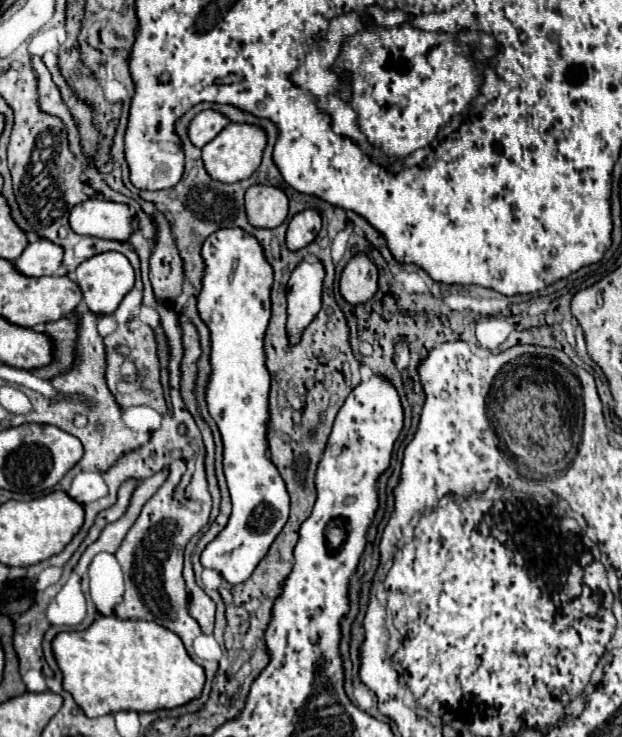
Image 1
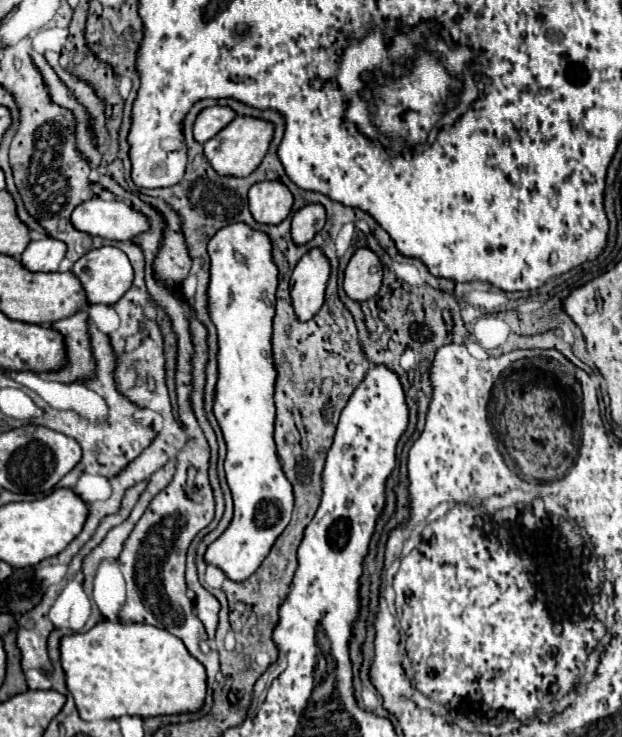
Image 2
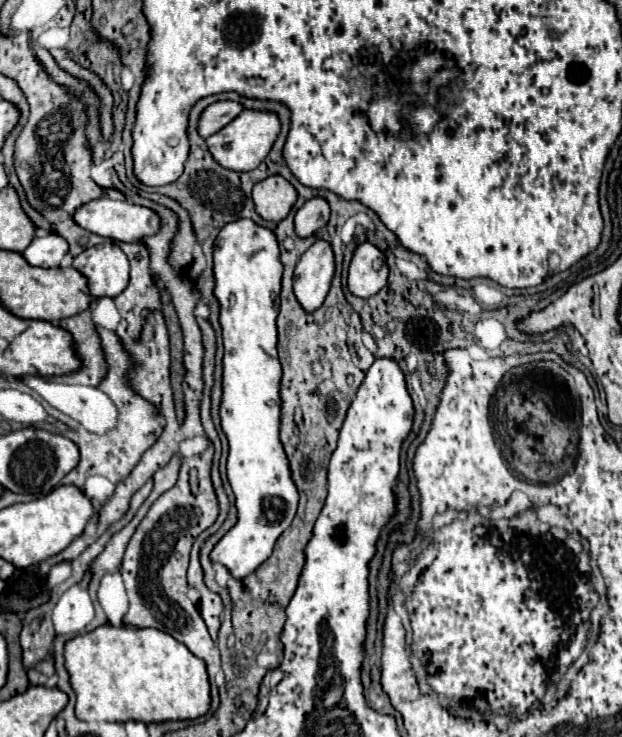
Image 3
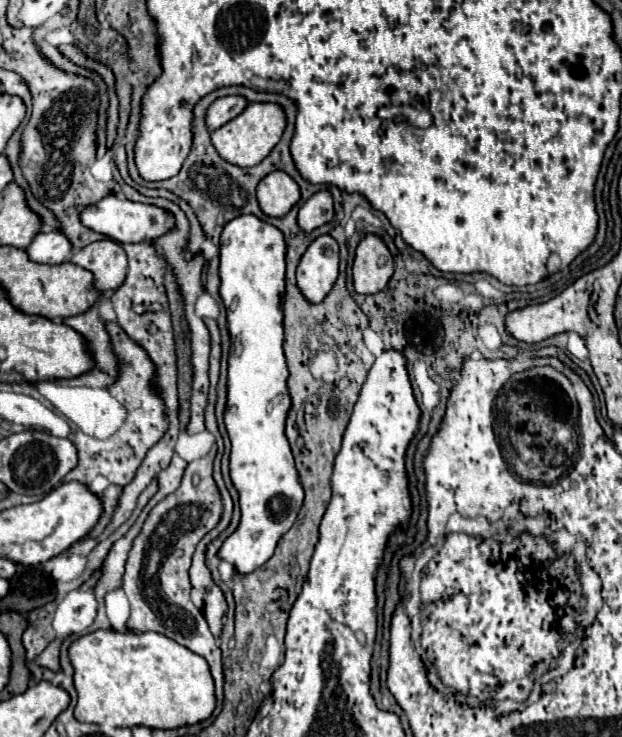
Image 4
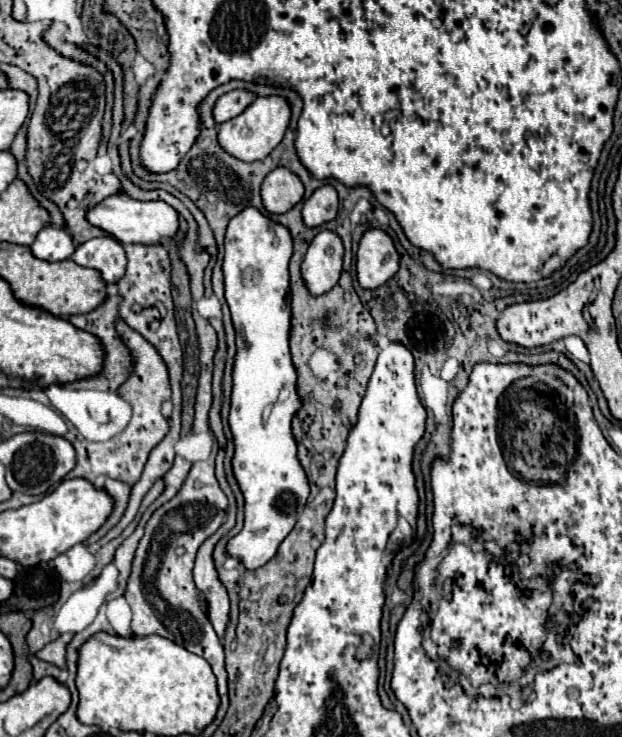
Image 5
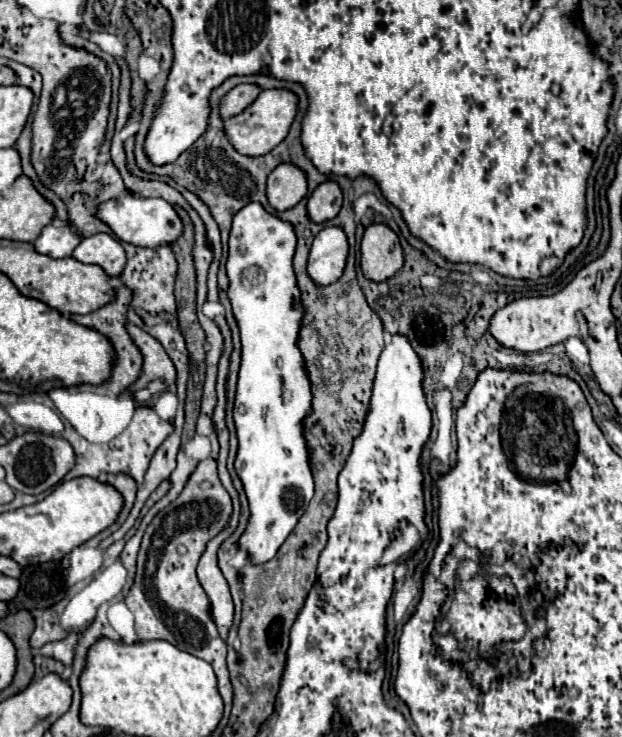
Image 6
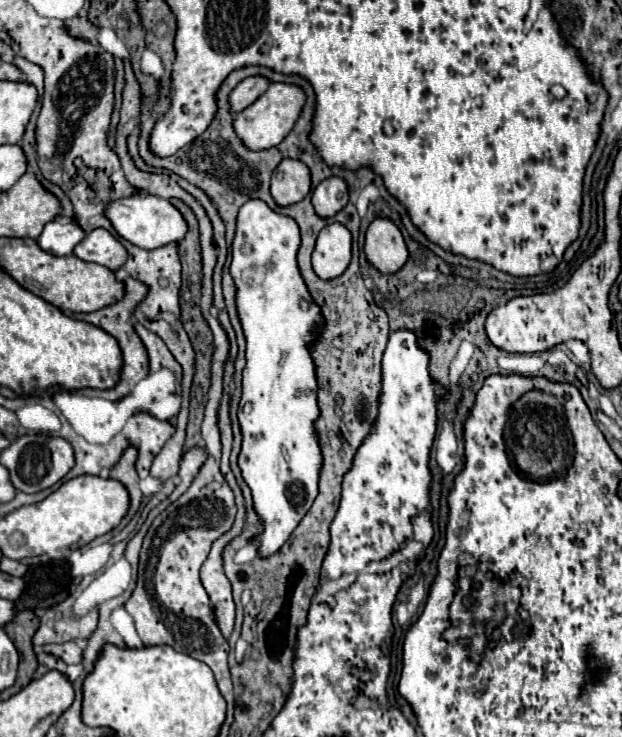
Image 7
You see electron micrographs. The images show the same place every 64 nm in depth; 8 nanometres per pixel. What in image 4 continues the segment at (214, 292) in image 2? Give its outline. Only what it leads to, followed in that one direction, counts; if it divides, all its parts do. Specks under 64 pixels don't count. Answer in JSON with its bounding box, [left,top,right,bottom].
[218,214,304,574]

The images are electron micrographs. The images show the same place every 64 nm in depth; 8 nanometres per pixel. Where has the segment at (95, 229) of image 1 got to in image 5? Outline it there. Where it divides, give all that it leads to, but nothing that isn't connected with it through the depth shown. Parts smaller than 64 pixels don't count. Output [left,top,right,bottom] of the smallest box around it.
[88,192,178,244]

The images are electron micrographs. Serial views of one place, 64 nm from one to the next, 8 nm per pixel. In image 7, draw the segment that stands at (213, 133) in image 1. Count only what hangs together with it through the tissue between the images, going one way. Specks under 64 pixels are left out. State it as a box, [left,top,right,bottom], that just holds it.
[230,76,270,112]

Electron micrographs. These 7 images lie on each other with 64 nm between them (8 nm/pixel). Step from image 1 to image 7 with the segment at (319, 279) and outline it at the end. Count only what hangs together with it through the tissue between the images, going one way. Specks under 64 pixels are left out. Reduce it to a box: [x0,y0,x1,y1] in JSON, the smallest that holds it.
[312,224,352,278]

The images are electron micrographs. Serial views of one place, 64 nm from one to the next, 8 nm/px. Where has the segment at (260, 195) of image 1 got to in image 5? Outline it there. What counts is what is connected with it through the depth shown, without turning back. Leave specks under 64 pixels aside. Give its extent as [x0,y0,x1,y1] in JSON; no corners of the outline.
[262,168,304,214]

